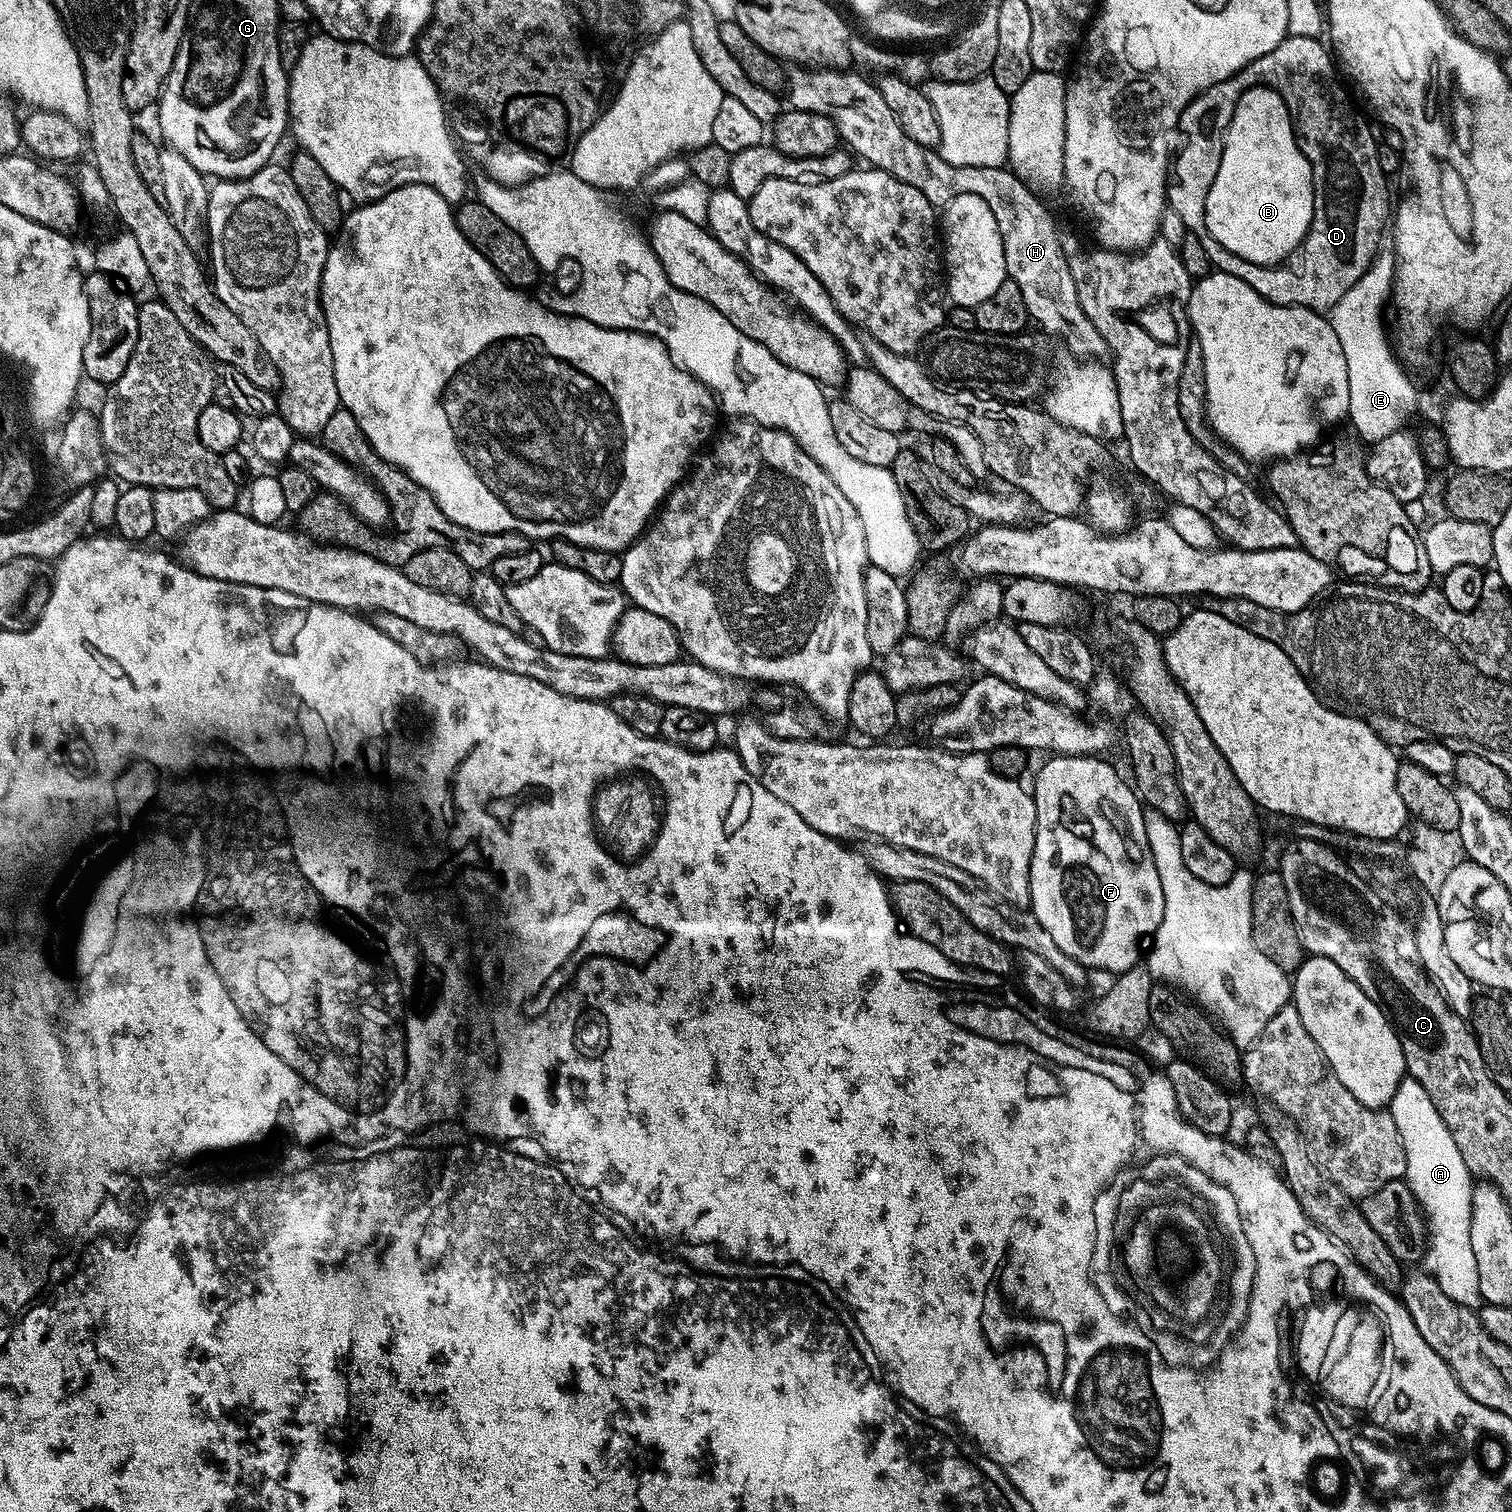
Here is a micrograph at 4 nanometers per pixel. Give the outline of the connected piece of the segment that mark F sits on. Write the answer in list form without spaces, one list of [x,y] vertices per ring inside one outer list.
[[[1053,755],[1045,760],[1048,761],[1036,772],[1036,788],[1031,789],[1032,798],[1036,802],[1036,837],[1030,862],[1030,894],[1032,895],[1030,911],[1036,915],[1038,922],[1042,922],[1042,926],[1046,926],[1050,938],[1054,938],[1054,946],[1058,946],[1058,950],[1064,951],[1065,954],[1070,954],[1070,958],[1074,958],[1085,968],[1089,970],[1097,968],[1100,972],[1112,972],[1111,974],[1124,973],[1141,959],[1140,939],[1143,936],[1151,937],[1155,933],[1164,913],[1162,878],[1158,878],[1158,866],[1154,866],[1154,854],[1150,854],[1150,846],[1146,838],[1145,809],[1133,785],[1125,777],[1124,781],[1116,773],[1115,766],[1107,764],[1107,759],[1099,756]]]

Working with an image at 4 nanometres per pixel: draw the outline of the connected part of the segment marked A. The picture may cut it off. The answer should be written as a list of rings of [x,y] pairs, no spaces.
[[[1405,1078],[1400,1081],[1398,1090],[1392,1096],[1390,1111],[1394,1118],[1394,1126],[1398,1126],[1398,1134],[1402,1138],[1402,1146],[1406,1150],[1406,1182],[1416,1195],[1424,1215],[1428,1221],[1428,1250],[1424,1254],[1422,1268],[1433,1276],[1442,1286],[1446,1294],[1450,1294],[1454,1302],[1473,1310],[1483,1305],[1484,1295],[1478,1290],[1478,1262],[1474,1258],[1474,1246],[1470,1246],[1470,1218],[1472,1217],[1472,1189],[1474,1176],[1468,1171],[1462,1158],[1462,1150],[1458,1150],[1458,1142],[1446,1130],[1446,1122],[1438,1114],[1434,1102],[1430,1102],[1430,1094],[1422,1090],[1417,1080]]]

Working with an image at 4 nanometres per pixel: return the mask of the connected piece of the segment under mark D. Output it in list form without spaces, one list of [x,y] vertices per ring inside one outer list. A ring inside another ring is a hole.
[[[1287,35],[1270,54],[1262,54],[1254,62],[1250,62],[1238,74],[1210,86],[1202,94],[1195,96],[1182,110],[1178,125],[1179,135],[1184,135],[1184,141],[1179,141],[1170,164],[1170,179],[1166,193],[1166,204],[1182,218],[1185,229],[1197,236],[1202,242],[1202,248],[1209,256],[1211,267],[1217,272],[1234,274],[1234,278],[1242,278],[1250,290],[1254,290],[1264,300],[1271,304],[1293,304],[1295,308],[1312,308],[1315,312],[1324,314],[1332,309],[1362,278],[1362,274],[1372,264],[1378,249],[1381,247],[1380,235],[1384,232],[1384,223],[1390,220],[1390,204],[1388,208],[1388,180],[1384,177],[1384,168],[1380,165],[1380,152],[1376,149],[1376,140],[1368,129],[1368,124],[1356,113],[1354,105],[1348,101],[1340,80],[1336,77],[1337,65],[1334,56],[1327,47],[1320,45],[1321,41],[1314,37],[1298,37]],[[1247,88],[1275,88],[1286,102],[1290,118],[1294,121],[1296,141],[1306,154],[1306,162],[1310,162],[1310,170],[1314,178],[1314,208],[1312,221],[1304,241],[1279,264],[1255,264],[1246,262],[1246,258],[1238,258],[1222,242],[1218,242],[1210,234],[1204,217],[1206,194],[1210,194],[1210,186],[1214,186],[1214,178],[1218,174],[1218,162],[1222,162],[1222,146],[1224,145],[1224,129],[1228,119],[1234,114],[1234,106],[1238,98]]]

